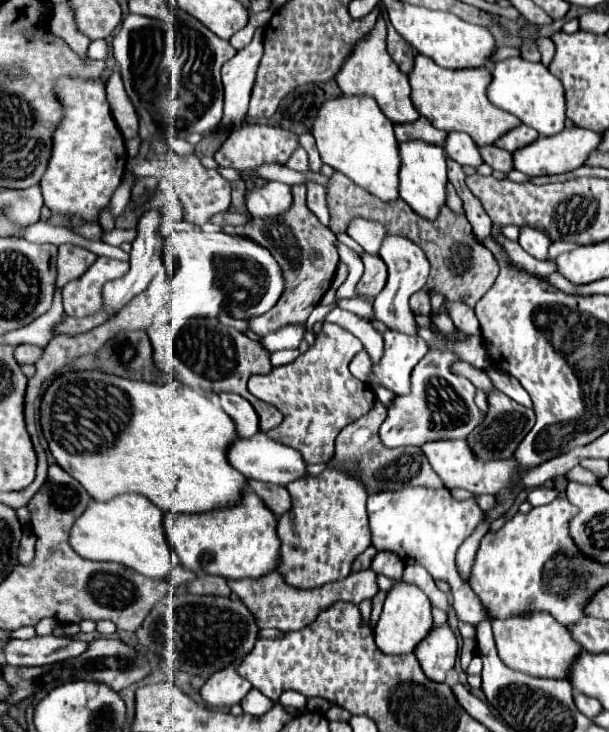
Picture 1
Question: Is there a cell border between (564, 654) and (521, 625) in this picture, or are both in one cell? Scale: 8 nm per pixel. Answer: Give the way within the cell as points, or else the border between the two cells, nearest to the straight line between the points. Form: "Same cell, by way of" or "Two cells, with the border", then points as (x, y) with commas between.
Same cell, by way of (548, 654)

